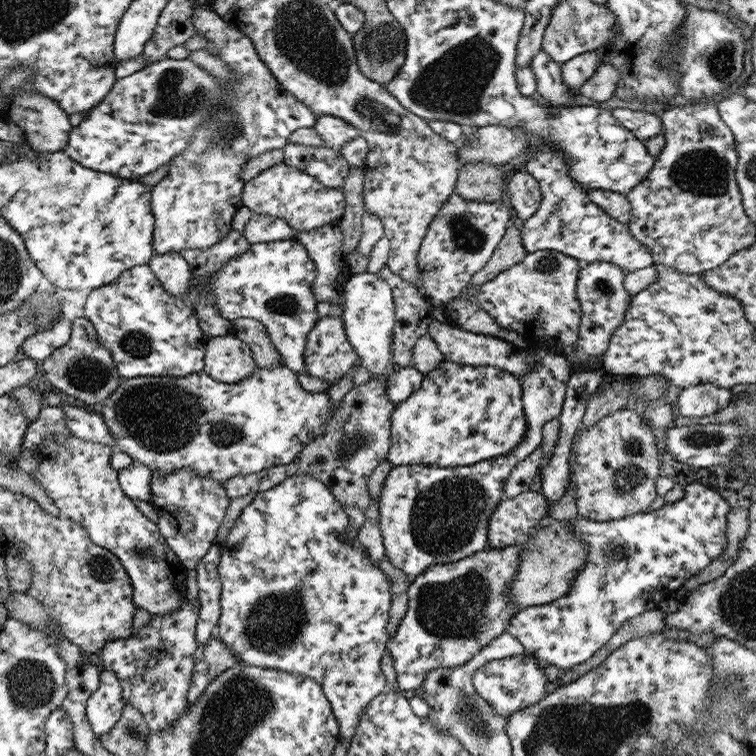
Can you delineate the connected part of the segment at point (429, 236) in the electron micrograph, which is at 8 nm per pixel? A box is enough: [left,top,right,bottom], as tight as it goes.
[418,192,512,307]

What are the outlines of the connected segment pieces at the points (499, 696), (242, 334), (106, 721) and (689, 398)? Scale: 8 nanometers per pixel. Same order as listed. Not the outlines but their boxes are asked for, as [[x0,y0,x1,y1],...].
[[472,654,549,719],[232,317,283,367],[86,670,125,735],[676,383,732,417]]

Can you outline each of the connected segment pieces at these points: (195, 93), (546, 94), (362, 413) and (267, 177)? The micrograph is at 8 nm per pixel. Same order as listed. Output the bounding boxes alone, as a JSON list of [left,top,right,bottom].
[[63,56,228,181],[529,53,576,109],[224,377,396,542],[241,163,346,230]]

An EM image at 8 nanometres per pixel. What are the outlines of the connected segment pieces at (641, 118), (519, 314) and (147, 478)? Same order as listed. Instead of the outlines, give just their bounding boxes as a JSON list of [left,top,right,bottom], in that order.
[[611,108,664,140],[474,250,583,353],[118,462,152,504]]

